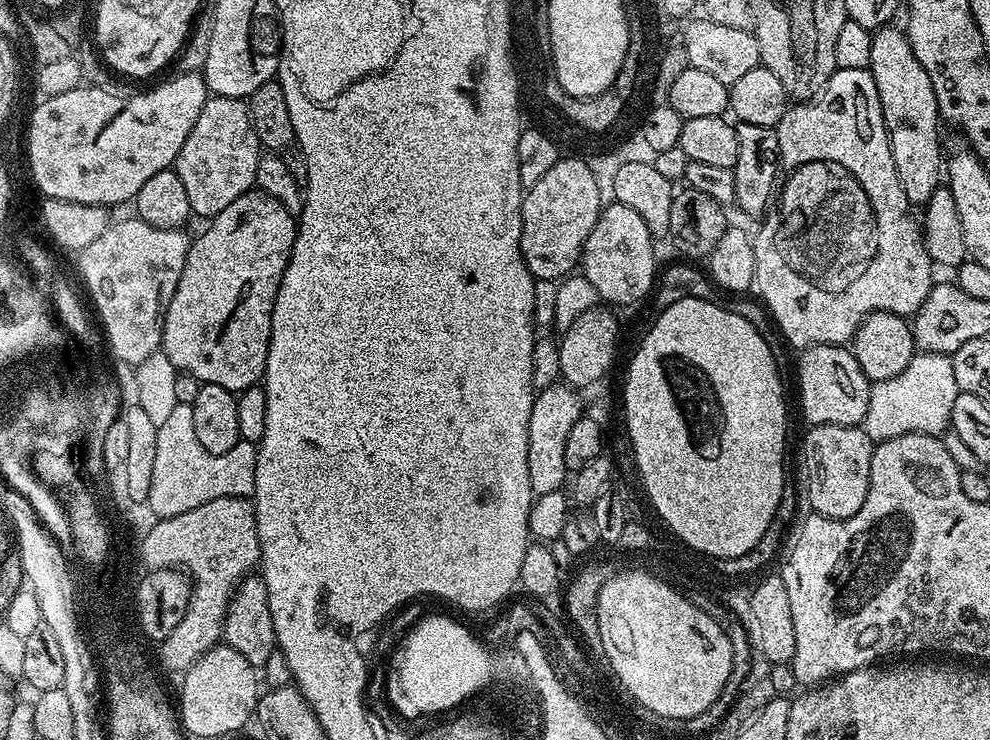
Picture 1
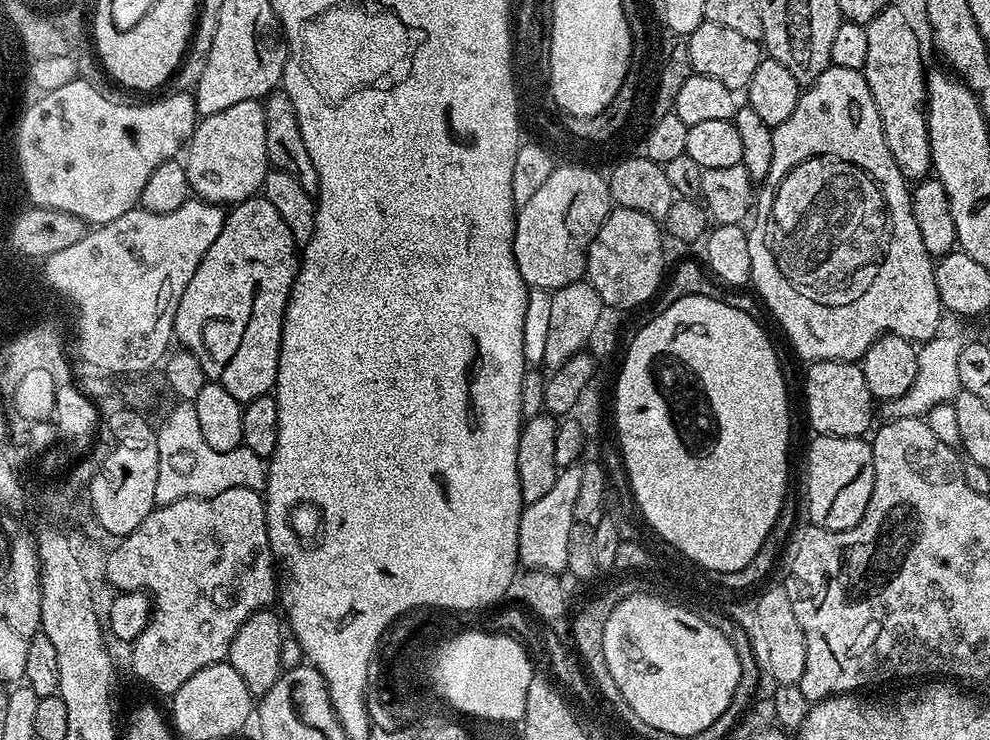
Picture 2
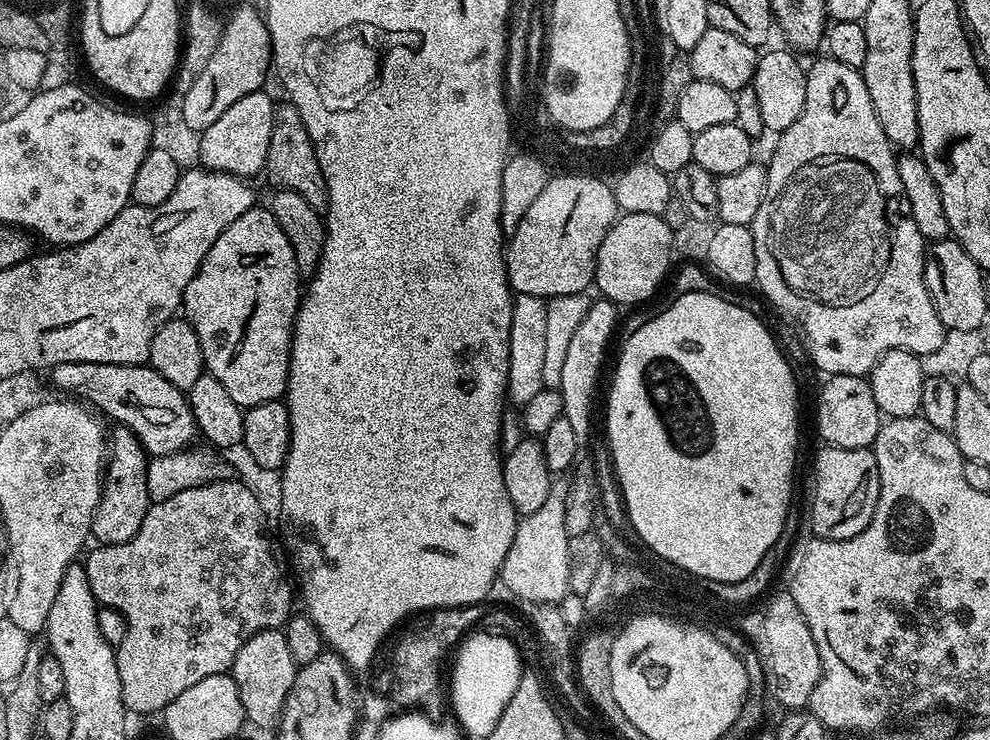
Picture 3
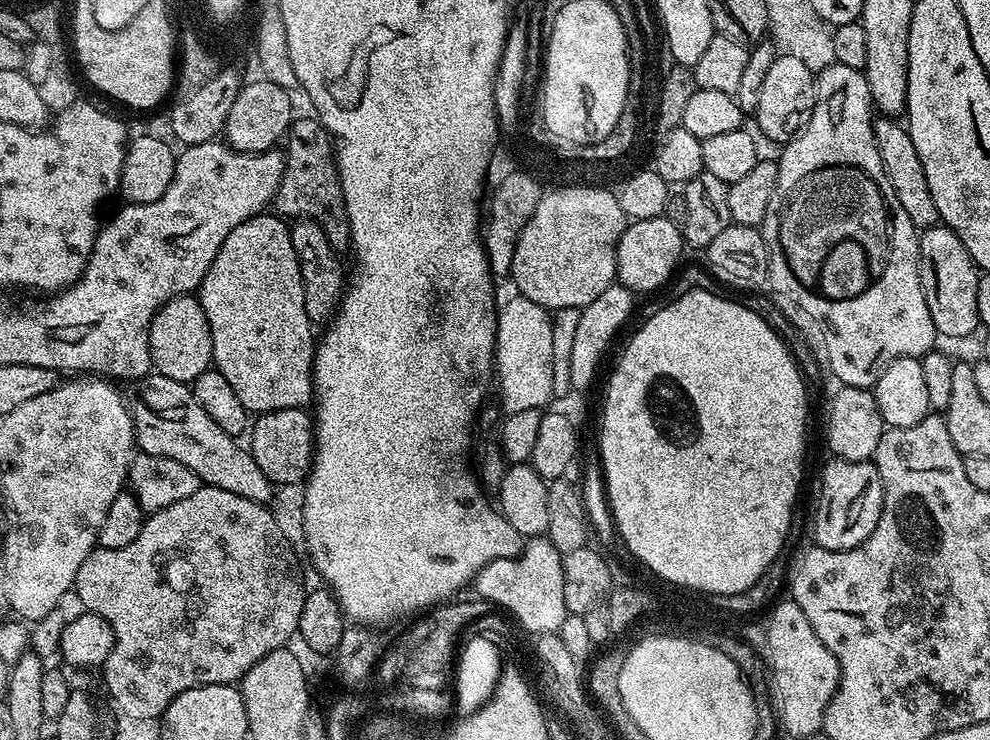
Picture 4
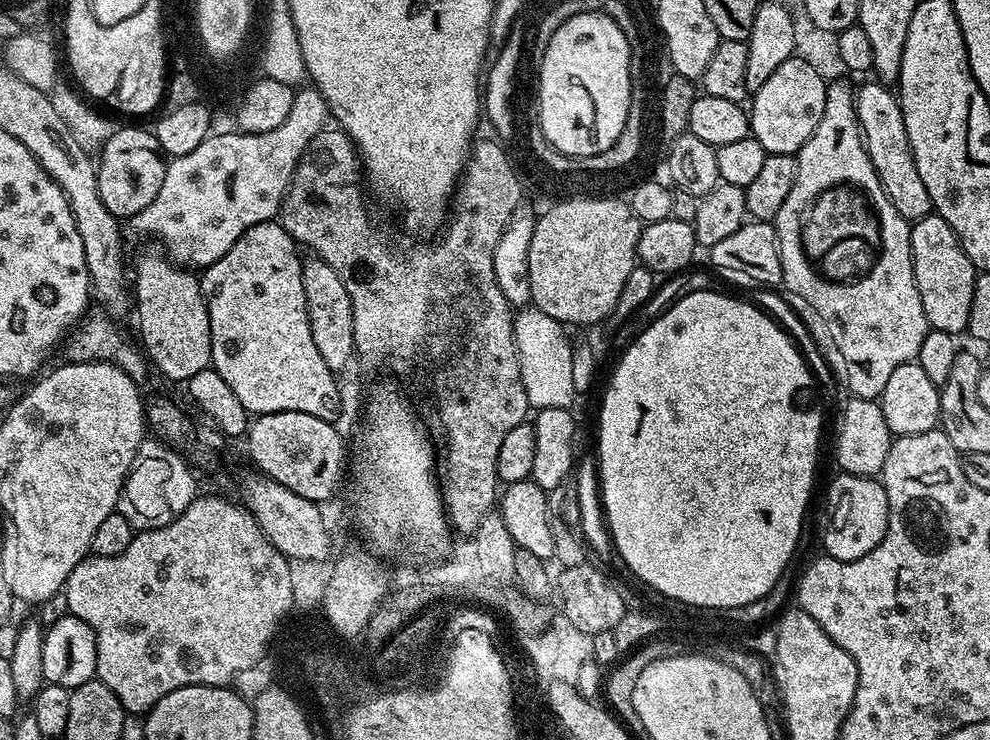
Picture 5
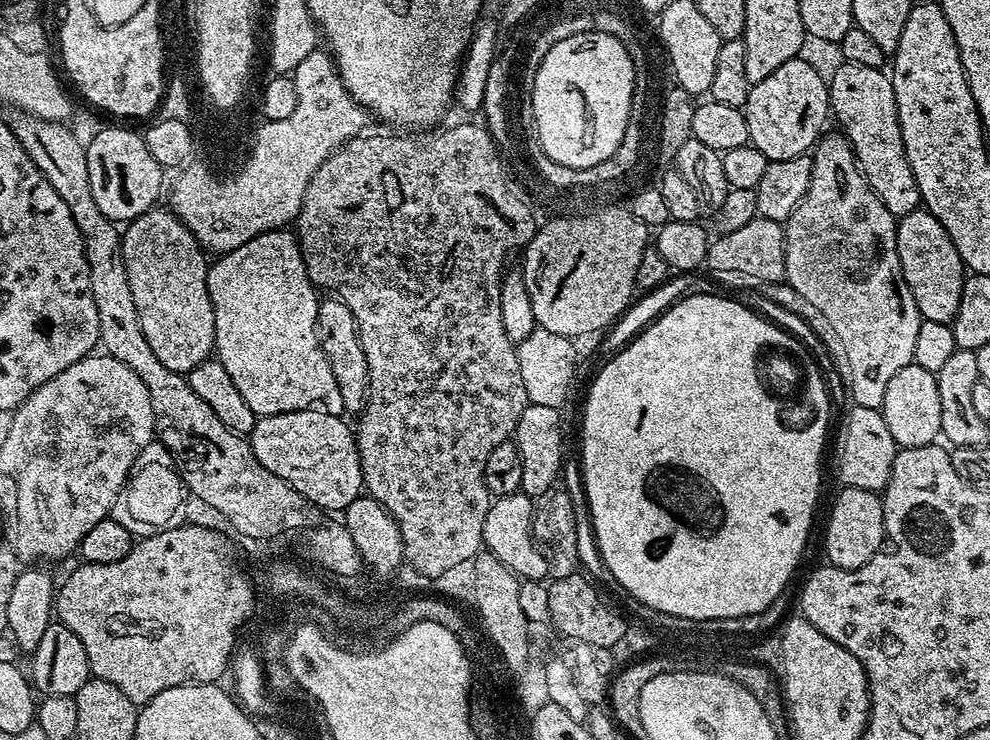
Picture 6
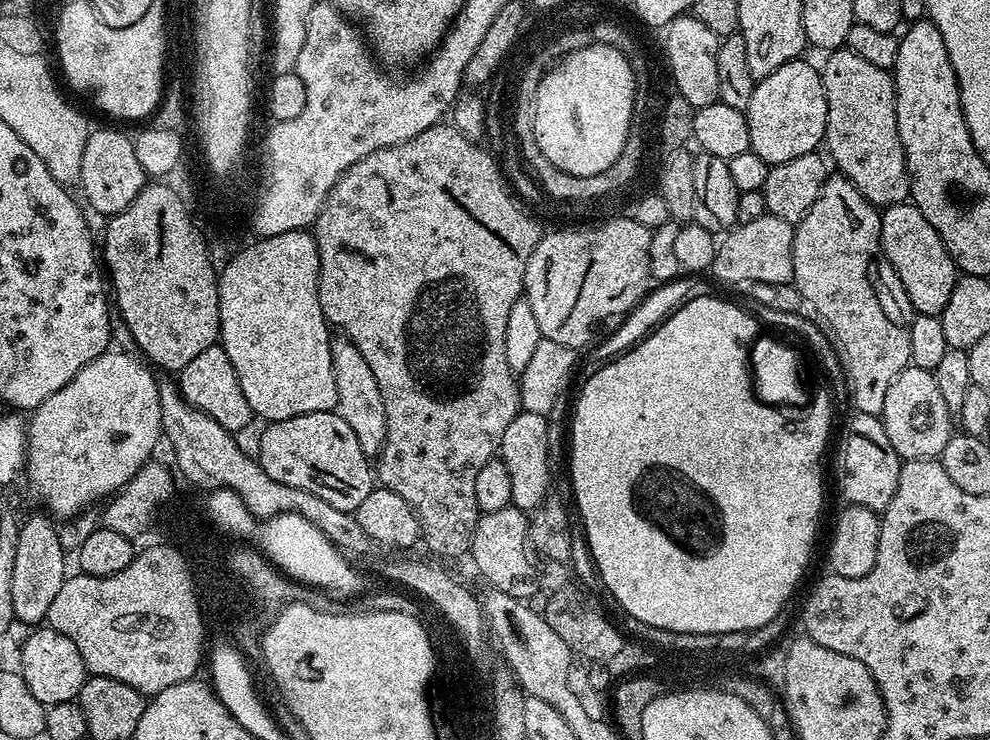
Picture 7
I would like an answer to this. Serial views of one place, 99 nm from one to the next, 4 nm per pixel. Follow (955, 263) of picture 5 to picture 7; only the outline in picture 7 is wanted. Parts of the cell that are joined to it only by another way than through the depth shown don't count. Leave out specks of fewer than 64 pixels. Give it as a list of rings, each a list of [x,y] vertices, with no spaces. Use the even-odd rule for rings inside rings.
[[[911,202],[891,204],[880,212],[880,245],[884,247],[884,256],[898,274],[906,298],[910,298],[913,313],[922,316],[939,316],[950,302],[950,294],[958,279],[958,269],[946,250],[938,230],[922,218]]]

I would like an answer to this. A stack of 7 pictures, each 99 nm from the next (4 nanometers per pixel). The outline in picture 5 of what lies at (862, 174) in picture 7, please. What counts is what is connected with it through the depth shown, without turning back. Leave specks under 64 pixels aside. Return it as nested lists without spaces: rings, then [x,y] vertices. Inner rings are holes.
[[[871,83],[855,89],[856,113],[870,162],[874,162],[882,186],[902,218],[915,222],[923,216],[933,215],[930,193],[918,174],[918,165],[914,163],[914,154],[910,150],[910,138],[906,138],[906,122],[902,118],[897,93],[883,83]]]

